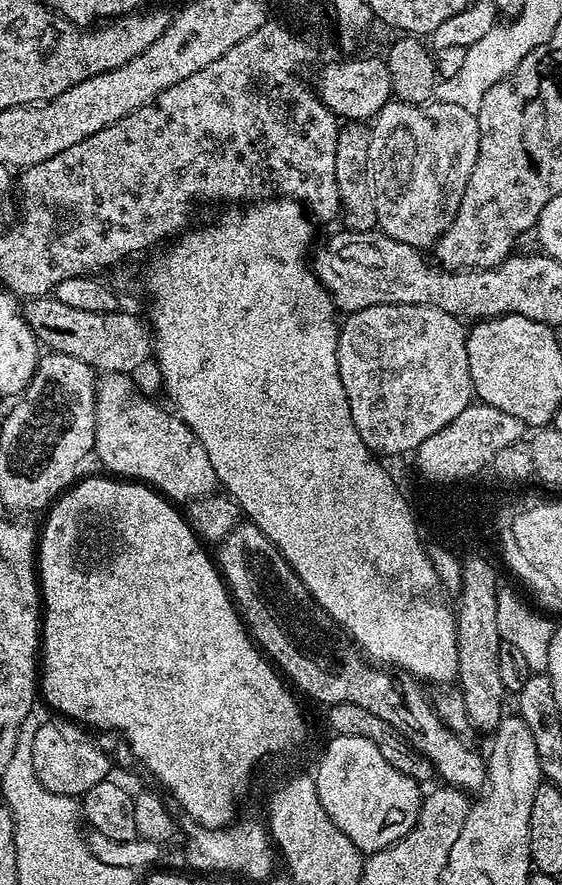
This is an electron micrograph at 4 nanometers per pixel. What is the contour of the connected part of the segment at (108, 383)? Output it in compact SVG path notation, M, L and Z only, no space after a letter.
M106 372L96 381L94 456L109 468L113 477L143 482L173 502L213 495L218 481L202 442L179 416L147 400L132 379L127 372Z

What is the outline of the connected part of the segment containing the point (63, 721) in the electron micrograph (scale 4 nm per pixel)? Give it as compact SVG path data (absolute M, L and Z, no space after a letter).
M50 718L34 734L34 774L46 790L80 798L90 786L109 779L108 756L87 734L81 725L67 718Z

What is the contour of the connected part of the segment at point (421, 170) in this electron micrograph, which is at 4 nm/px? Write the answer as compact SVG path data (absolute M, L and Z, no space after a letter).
M395 98L371 121L370 174L372 190L376 193L376 223L379 231L403 244L421 250L435 245L439 236L448 231L458 206L462 206L462 194L466 194L466 182L474 174L474 162L478 162L480 127L476 113L462 110L451 102L431 99L427 104L407 104Z

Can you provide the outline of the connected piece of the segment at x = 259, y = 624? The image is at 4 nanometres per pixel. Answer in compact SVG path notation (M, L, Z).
M250 522L236 524L221 538L214 560L253 641L301 693L304 691L323 706L349 704L370 710L370 714L382 718L415 751L421 752L445 785L469 794L483 789L485 757L481 753L479 756L463 735L451 732L441 722L431 699L427 700L416 688L407 692L395 684L391 671L373 666L341 635L332 619L318 611L296 571L258 526Z

